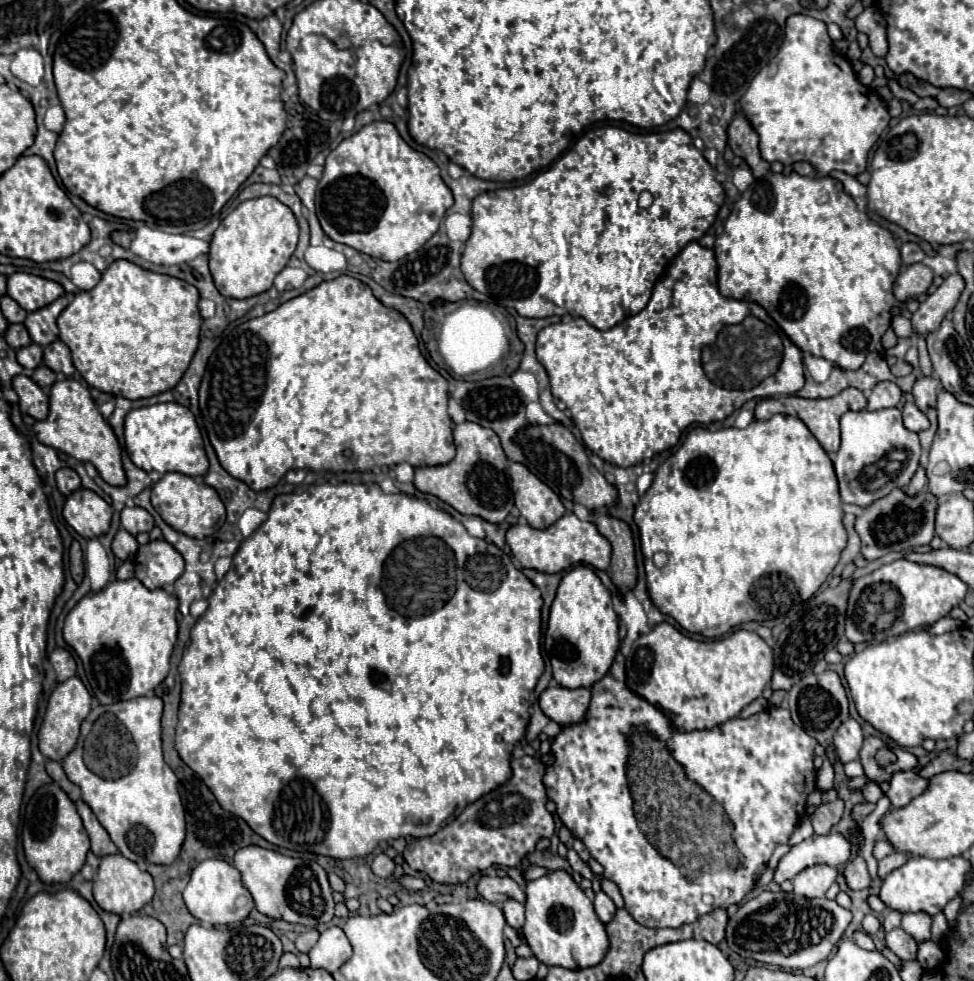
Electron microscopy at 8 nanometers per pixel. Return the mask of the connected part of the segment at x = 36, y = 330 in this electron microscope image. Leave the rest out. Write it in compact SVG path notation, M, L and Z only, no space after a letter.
M67 297L57 299L53 305L47 305L45 309L39 309L35 313L29 313L25 319L25 327L33 339L33 343L37 345L51 345L53 341L57 341L57 317L59 313L69 305Z

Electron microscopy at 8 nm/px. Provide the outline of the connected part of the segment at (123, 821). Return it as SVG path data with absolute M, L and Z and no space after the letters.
M137 697L133 701L99 705L83 721L75 749L63 759L63 769L69 781L81 789L83 801L109 833L119 853L135 863L137 859L143 859L145 863L169 865L177 859L185 841L185 811L177 791L177 777L163 761L161 711L163 701L159 697Z

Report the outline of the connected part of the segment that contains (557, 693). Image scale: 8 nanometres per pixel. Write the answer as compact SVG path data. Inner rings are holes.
M549 687L539 697L543 713L561 727L583 723L589 709L589 701L591 701L589 689L565 689L565 687Z

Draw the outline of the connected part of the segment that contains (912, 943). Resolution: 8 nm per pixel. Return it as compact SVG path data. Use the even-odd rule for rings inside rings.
M897 927L897 929L889 931L889 933L885 935L885 941L887 941L887 947L889 947L899 959L907 959L907 961L917 959L917 941L915 941L903 927Z

